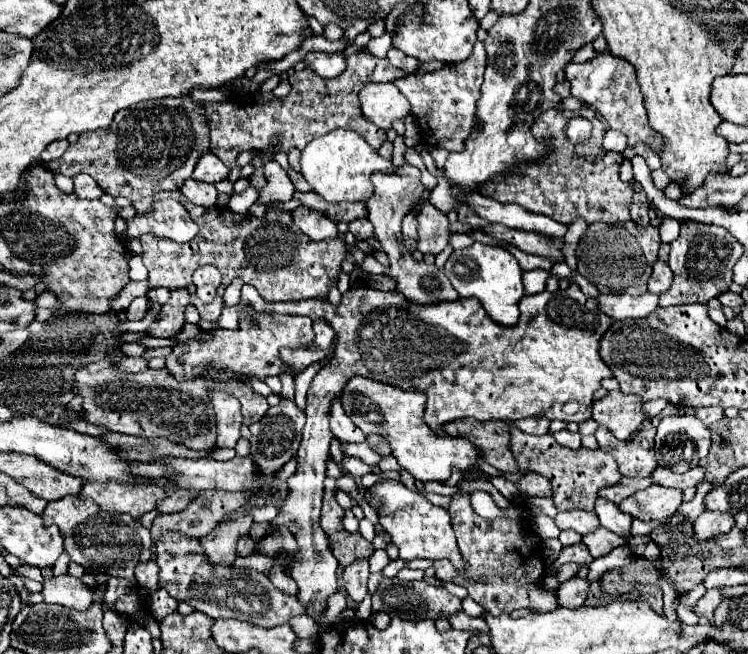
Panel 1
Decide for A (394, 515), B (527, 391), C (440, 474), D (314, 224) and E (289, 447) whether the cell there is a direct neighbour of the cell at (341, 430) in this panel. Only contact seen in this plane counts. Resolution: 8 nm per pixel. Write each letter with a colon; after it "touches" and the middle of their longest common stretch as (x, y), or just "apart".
A: apart
B: touches (328, 414)
C: touches (350, 418)
D: apart
E: apart

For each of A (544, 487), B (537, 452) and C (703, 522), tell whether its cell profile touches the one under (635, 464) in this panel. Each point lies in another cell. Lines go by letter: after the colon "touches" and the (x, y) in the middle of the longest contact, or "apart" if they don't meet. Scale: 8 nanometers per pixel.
A: apart
B: touches (613, 458)
C: apart

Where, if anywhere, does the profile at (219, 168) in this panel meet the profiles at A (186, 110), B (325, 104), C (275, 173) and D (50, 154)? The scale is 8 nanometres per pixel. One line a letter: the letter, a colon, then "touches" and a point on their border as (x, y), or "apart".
A: touches (197, 161)
B: touches (220, 160)
C: apart
D: apart

